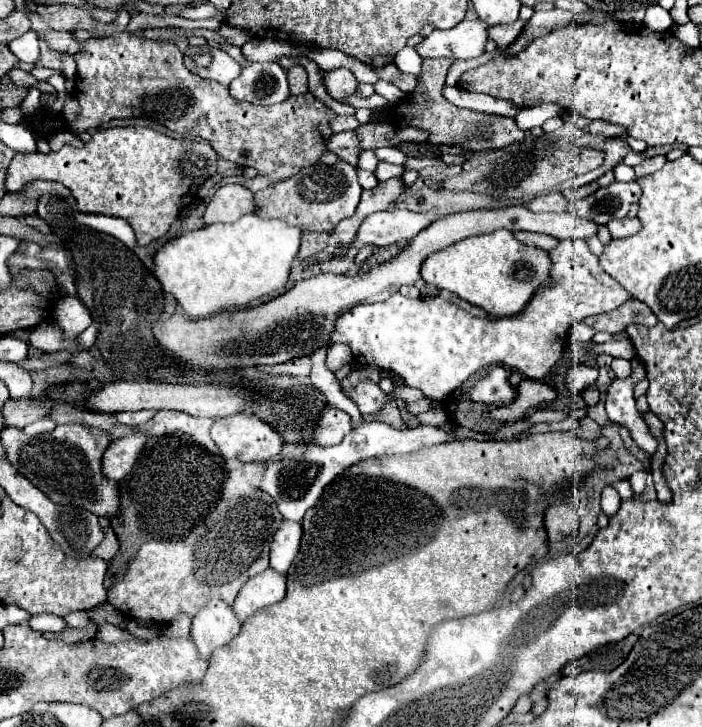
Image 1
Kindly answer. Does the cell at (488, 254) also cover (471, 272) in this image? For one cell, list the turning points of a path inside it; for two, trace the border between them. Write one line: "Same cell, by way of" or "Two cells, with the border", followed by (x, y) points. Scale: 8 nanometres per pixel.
Same cell, by way of (484, 267)

